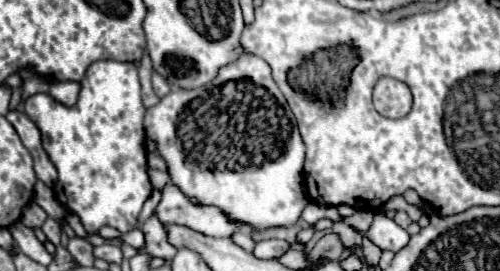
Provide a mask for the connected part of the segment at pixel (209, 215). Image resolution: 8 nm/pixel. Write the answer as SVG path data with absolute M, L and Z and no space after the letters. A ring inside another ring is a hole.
M175 184L165 186L163 198L157 206L157 216L163 224L183 224L213 238L233 236L245 228L245 224L231 220L217 206L193 204Z

